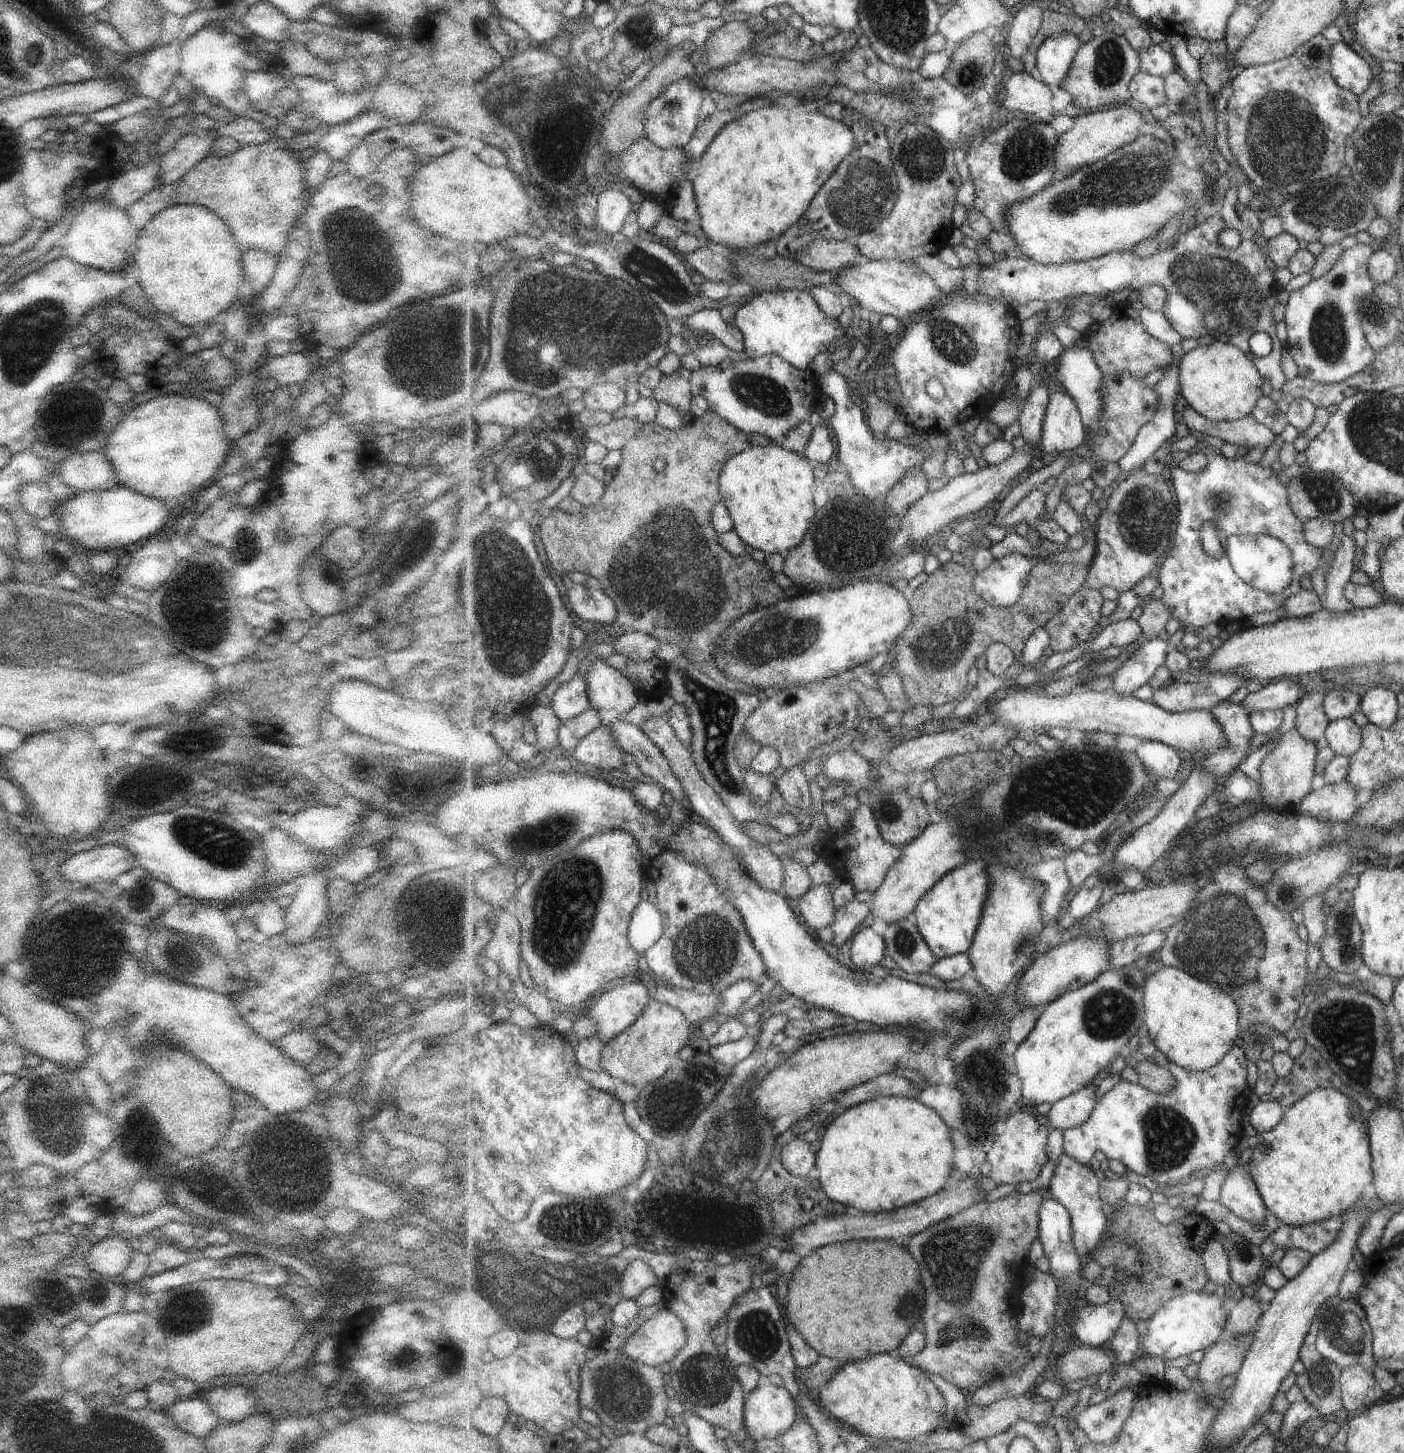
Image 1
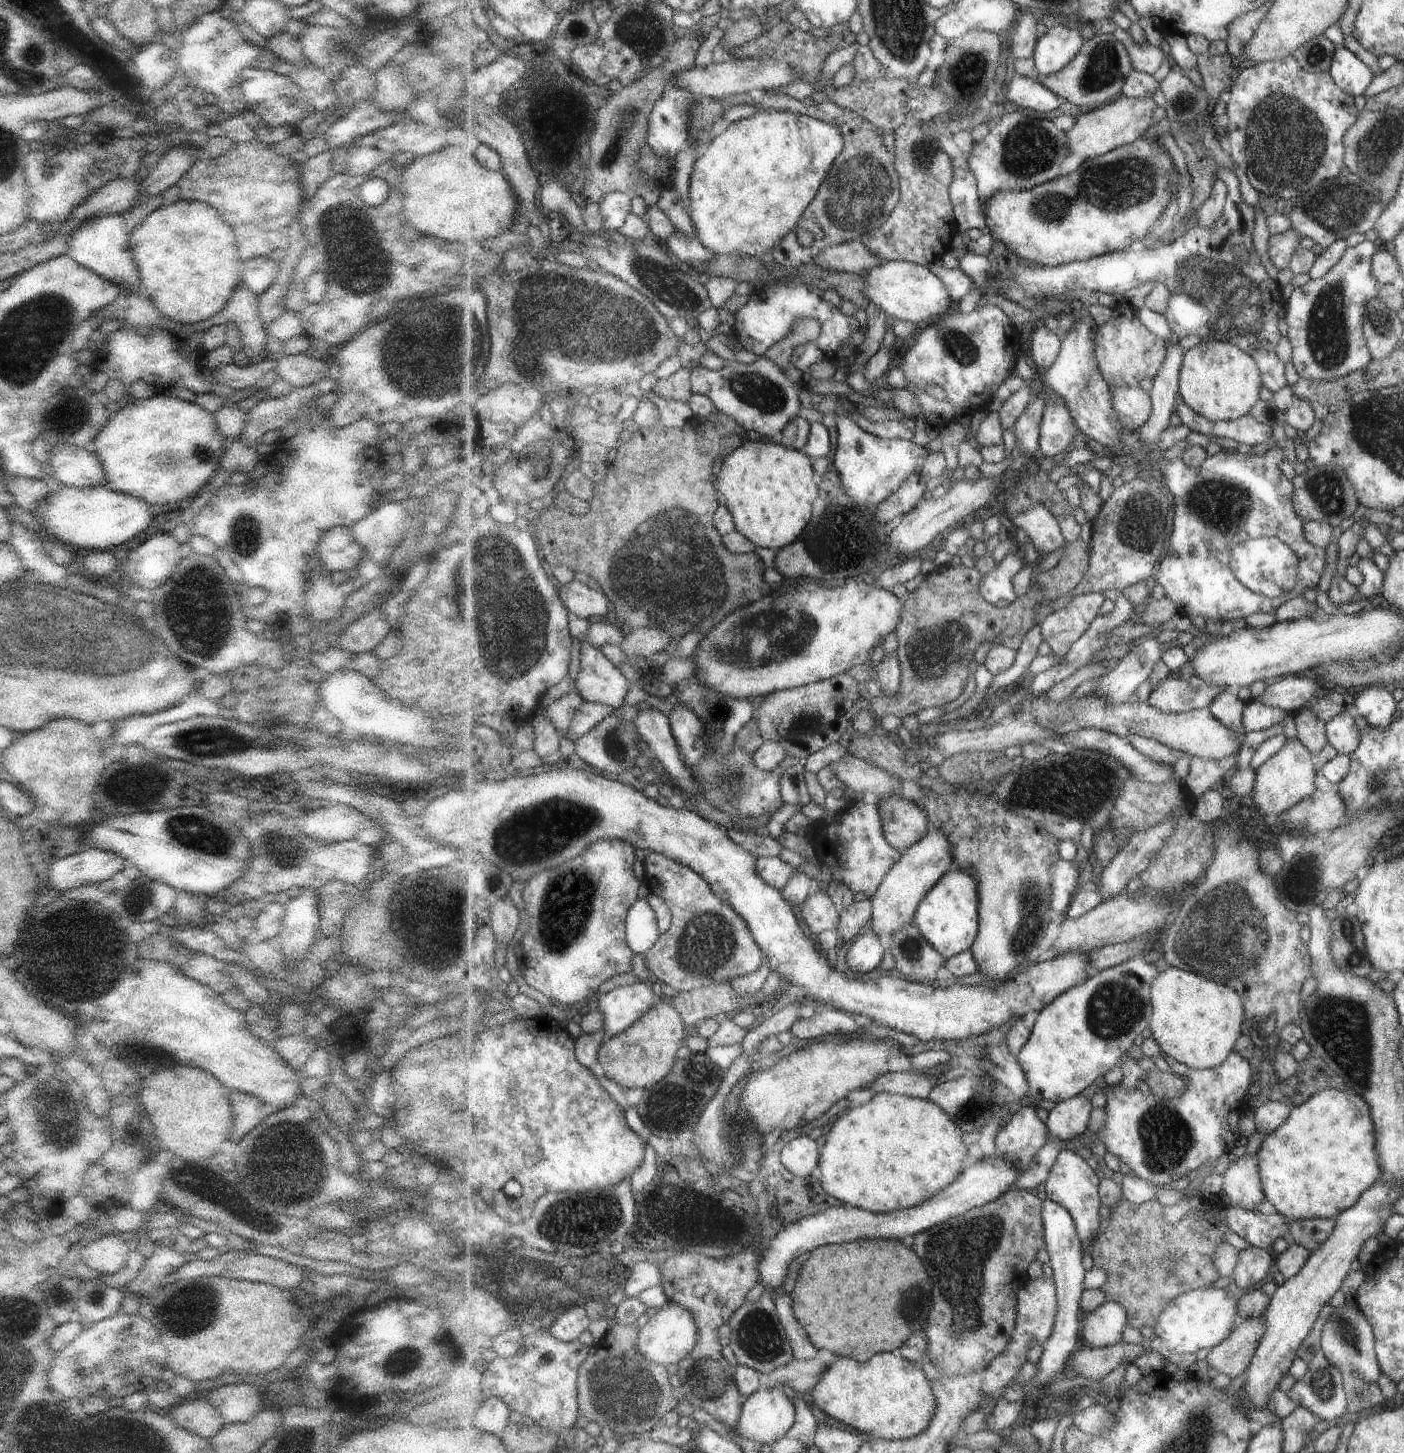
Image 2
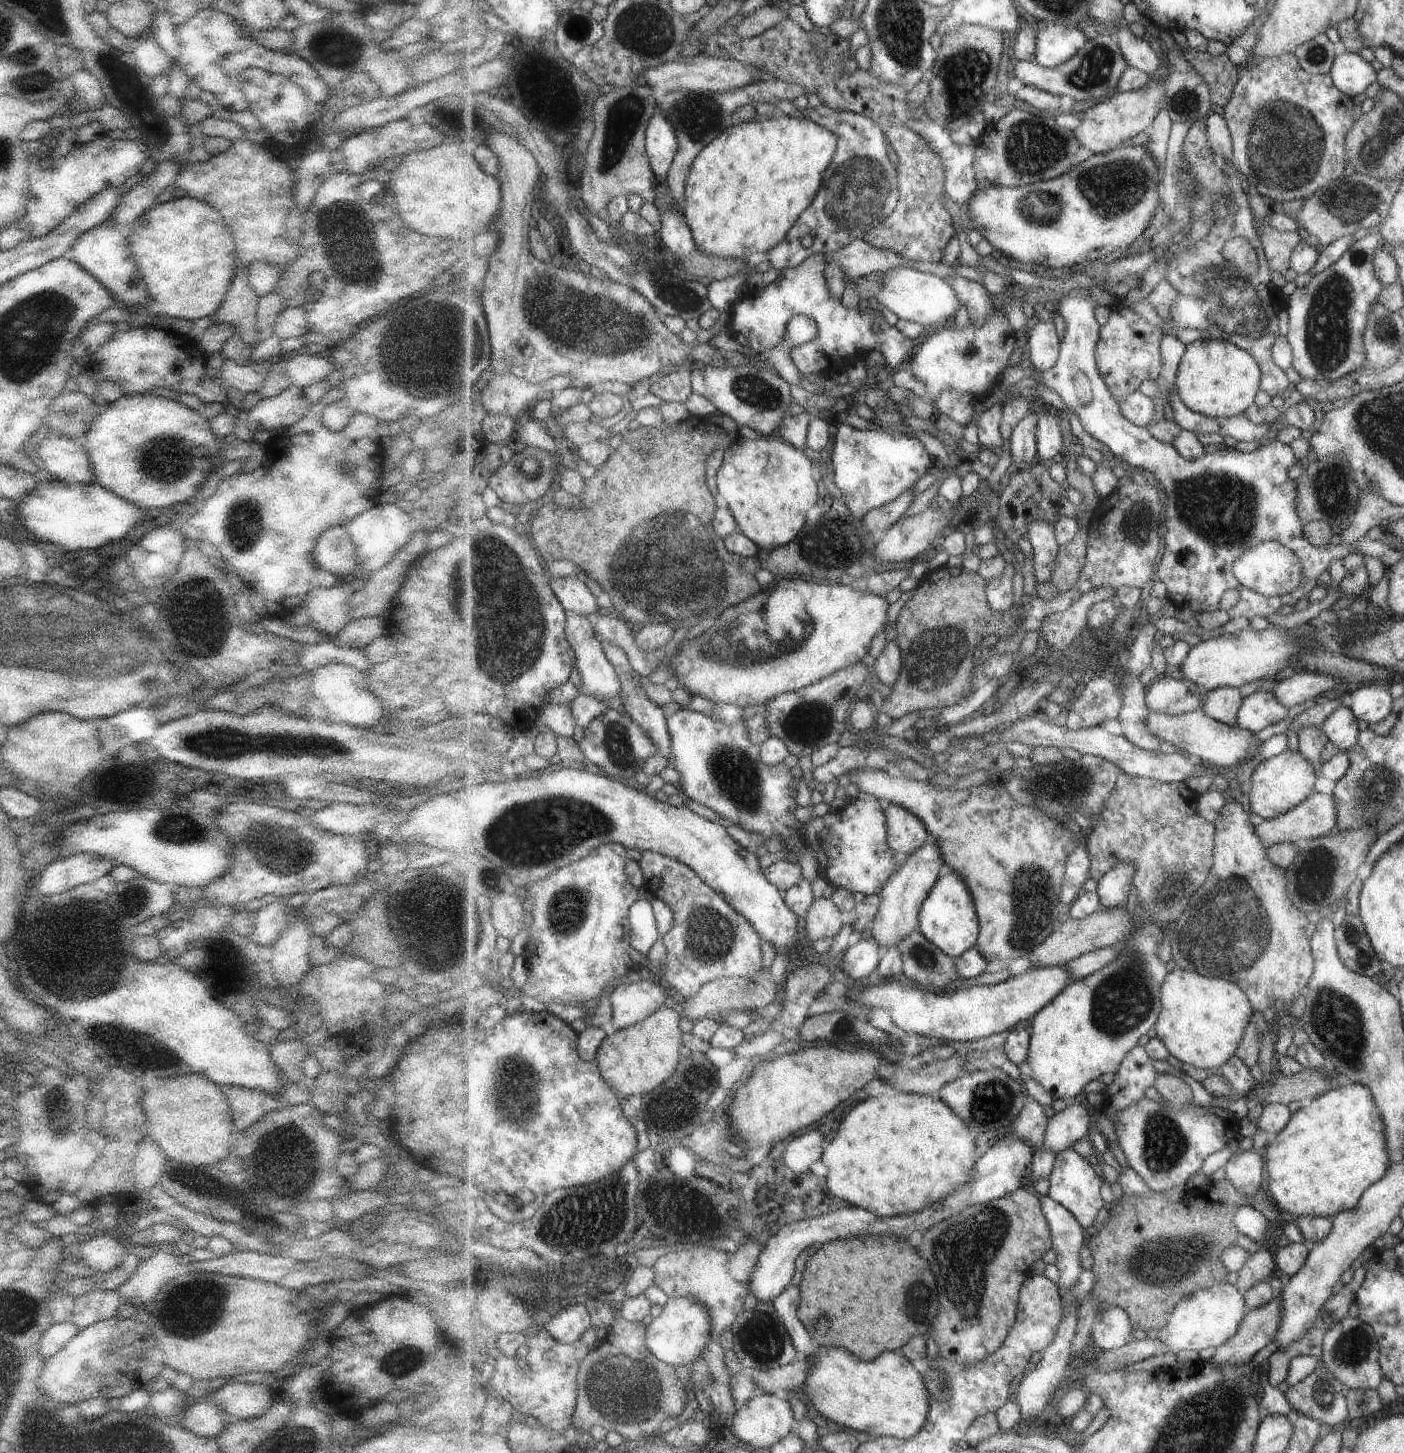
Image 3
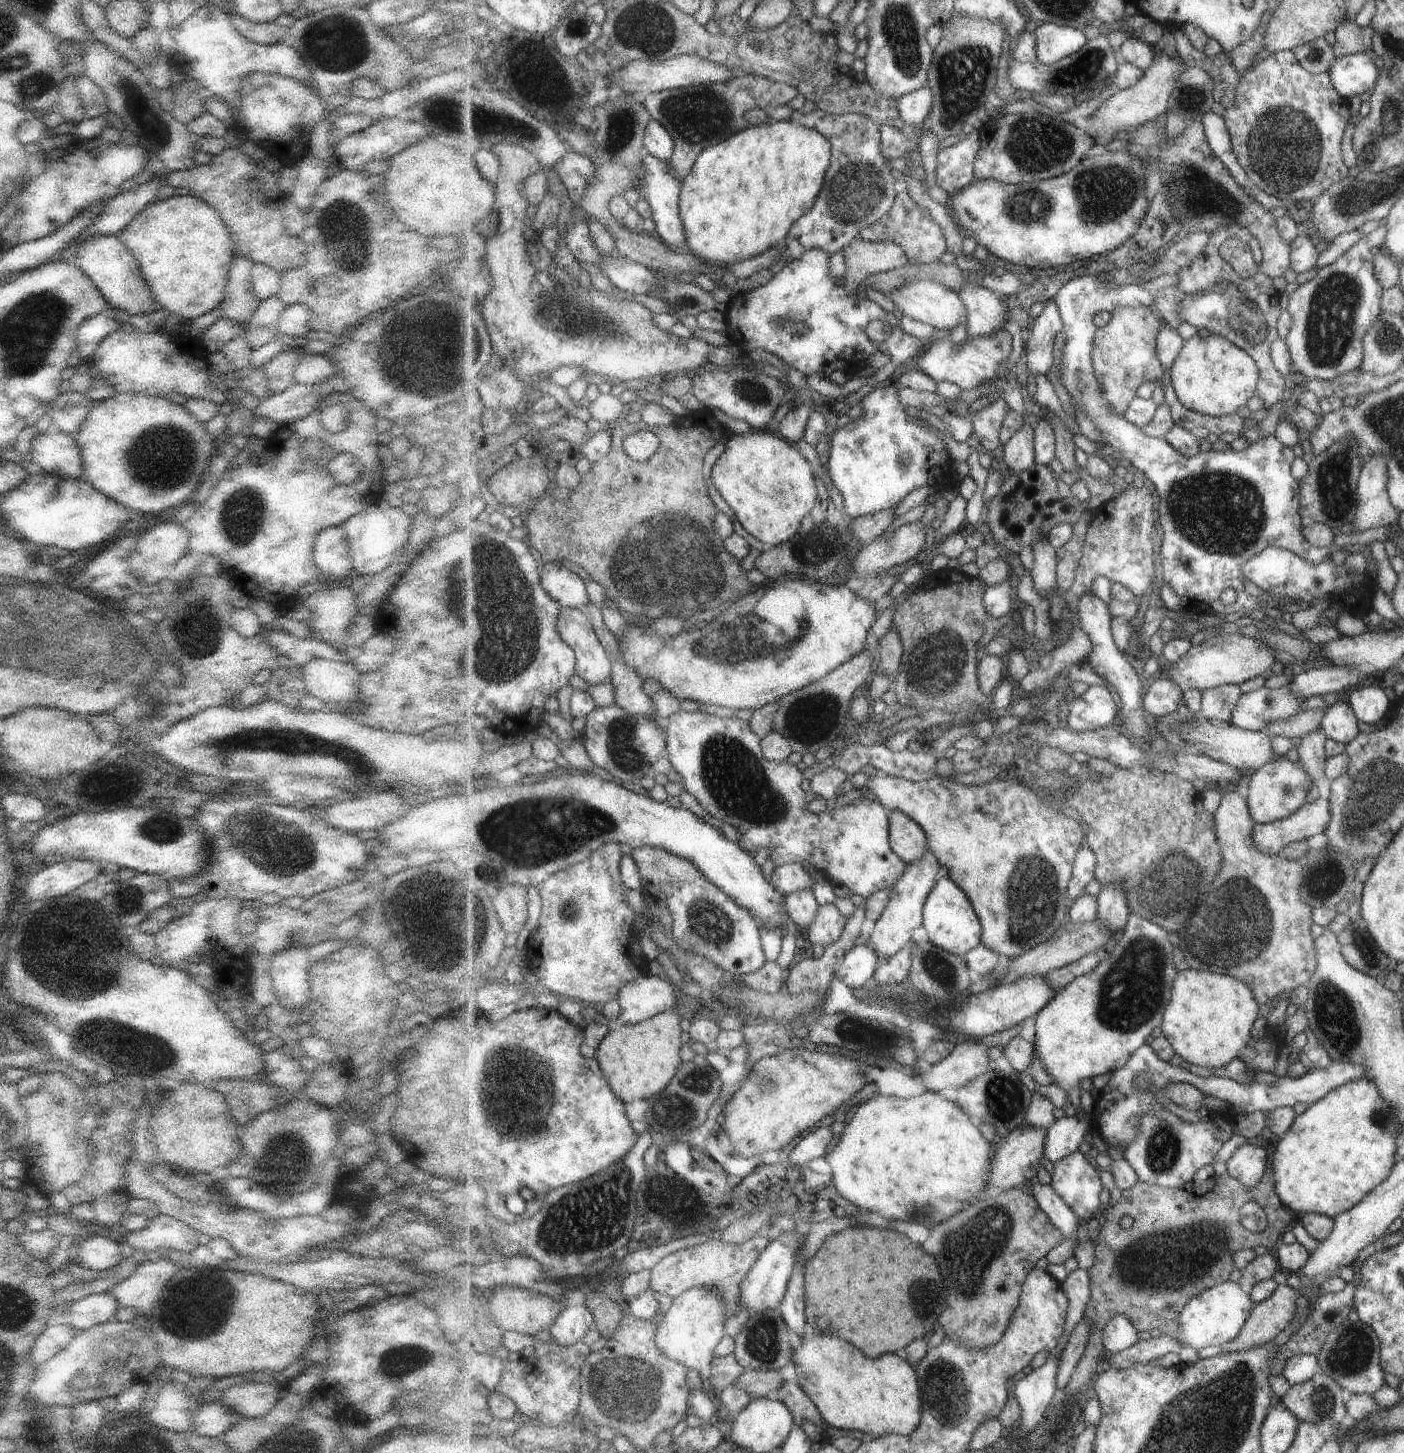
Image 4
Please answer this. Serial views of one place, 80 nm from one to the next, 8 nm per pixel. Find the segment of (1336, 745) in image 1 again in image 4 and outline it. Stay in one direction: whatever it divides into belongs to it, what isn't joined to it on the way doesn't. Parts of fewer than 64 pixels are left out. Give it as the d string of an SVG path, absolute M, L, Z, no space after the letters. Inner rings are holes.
M1336 702L1327 709L1321 728L1329 739L1349 744L1361 733L1359 720L1351 706L1345 702Z

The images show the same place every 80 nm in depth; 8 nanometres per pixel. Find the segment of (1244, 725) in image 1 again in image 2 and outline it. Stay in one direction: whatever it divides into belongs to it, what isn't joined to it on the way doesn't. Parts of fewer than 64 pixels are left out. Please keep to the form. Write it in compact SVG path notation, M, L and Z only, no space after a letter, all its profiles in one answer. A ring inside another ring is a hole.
M1236 689L1222 690L1208 708L1221 724L1237 732L1239 736L1245 736L1247 730L1243 726L1243 714L1245 714L1246 703L1239 699ZM1237 754L1221 758L1221 760L1210 760L1200 757L1192 757L1190 770L1186 776L1185 785L1192 795L1197 798L1213 788L1213 784L1236 766Z

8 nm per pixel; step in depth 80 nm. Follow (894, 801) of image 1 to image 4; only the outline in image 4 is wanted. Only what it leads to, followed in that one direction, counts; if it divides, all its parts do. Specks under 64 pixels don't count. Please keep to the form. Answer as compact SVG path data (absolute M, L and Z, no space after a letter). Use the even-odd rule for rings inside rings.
M893 810L889 822L889 842L895 854L908 864L924 858L928 850L924 828L901 810Z

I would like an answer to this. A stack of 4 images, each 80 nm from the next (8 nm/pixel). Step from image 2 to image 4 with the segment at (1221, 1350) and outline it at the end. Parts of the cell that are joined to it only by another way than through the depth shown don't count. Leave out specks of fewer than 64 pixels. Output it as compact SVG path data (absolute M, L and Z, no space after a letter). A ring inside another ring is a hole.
M1287 1284L1279 1285L1271 1298L1256 1306L1252 1317L1245 1322L1244 1330L1228 1346L1222 1347L1222 1353L1245 1352L1271 1342L1293 1320L1297 1298L1297 1290Z

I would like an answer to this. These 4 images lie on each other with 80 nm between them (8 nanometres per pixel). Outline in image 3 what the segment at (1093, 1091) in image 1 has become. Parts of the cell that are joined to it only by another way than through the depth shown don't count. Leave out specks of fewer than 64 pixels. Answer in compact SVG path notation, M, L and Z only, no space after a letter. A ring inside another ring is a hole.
M1085 1101L1079 1104L1070 1102L1067 1108L1055 1112L1049 1118L1044 1148L1055 1152L1055 1155L1061 1154L1067 1148L1072 1149L1081 1138L1089 1134L1091 1116L1092 1110L1089 1110L1089 1105Z

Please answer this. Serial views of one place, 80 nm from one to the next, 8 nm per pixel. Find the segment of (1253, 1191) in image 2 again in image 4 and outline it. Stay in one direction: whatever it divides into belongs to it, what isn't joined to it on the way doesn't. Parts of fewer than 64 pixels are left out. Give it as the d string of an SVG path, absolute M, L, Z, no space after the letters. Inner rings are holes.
M1244 1143L1226 1162L1227 1172L1239 1183L1248 1188L1255 1188L1267 1172L1269 1153L1270 1148Z

